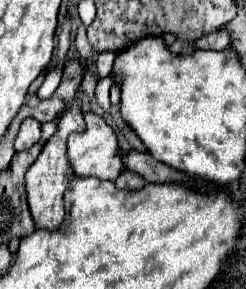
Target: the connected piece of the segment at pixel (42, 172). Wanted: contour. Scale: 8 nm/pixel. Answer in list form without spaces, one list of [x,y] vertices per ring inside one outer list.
[[[80,104],[68,106],[62,112],[62,116],[58,118],[56,134],[44,144],[40,156],[36,158],[36,162],[26,172],[26,196],[28,196],[28,204],[30,204],[32,218],[36,222],[36,228],[56,230],[64,222],[66,212],[64,212],[62,194],[64,194],[68,182],[74,178],[72,166],[68,164],[68,156],[66,156],[66,140],[72,132],[84,132],[84,128],[86,128],[86,124],[84,124],[84,114],[80,110]]]

